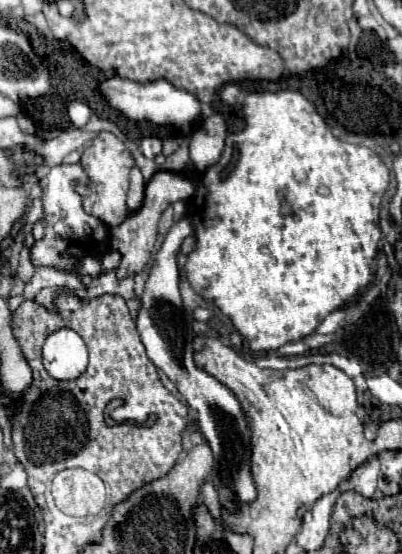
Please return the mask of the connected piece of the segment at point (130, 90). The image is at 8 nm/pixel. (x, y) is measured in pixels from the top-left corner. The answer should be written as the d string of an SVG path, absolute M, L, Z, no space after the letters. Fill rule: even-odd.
M111 78L101 84L101 92L107 96L109 104L123 112L131 120L149 120L153 124L171 124L177 126L181 132L191 132L193 124L197 122L201 114L201 102L195 94L189 94L185 90L175 88L167 80L155 80L147 84L139 84L125 78Z

